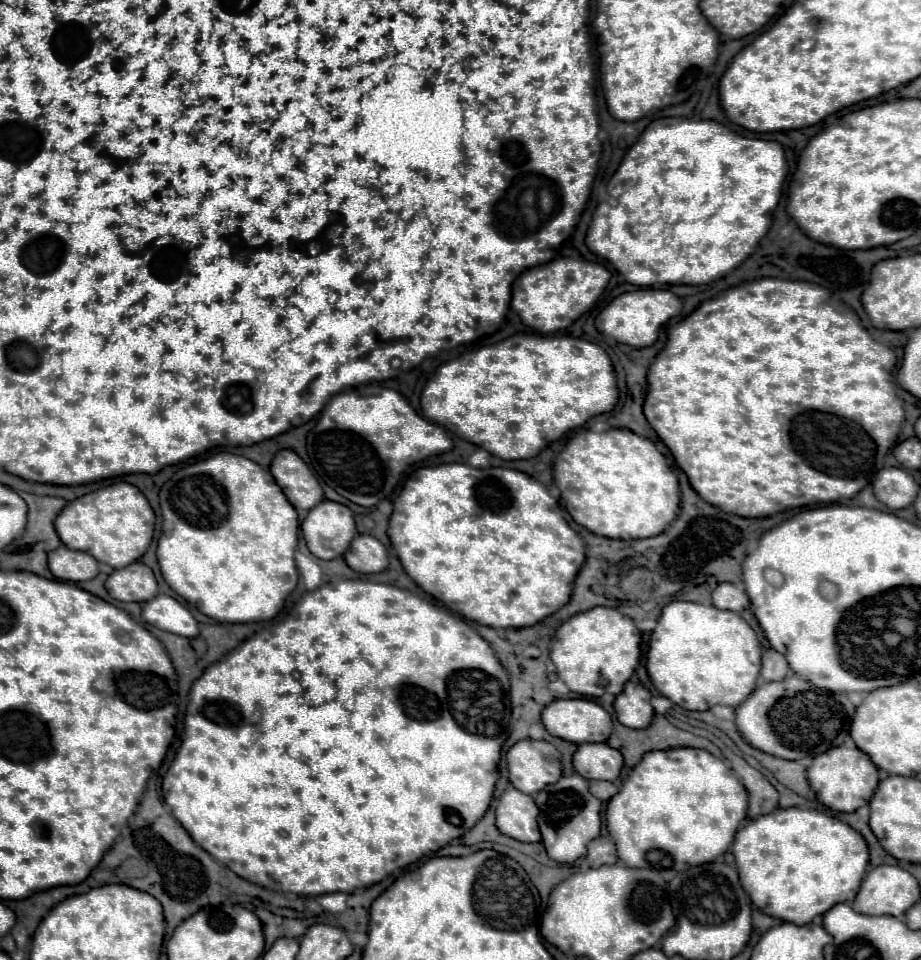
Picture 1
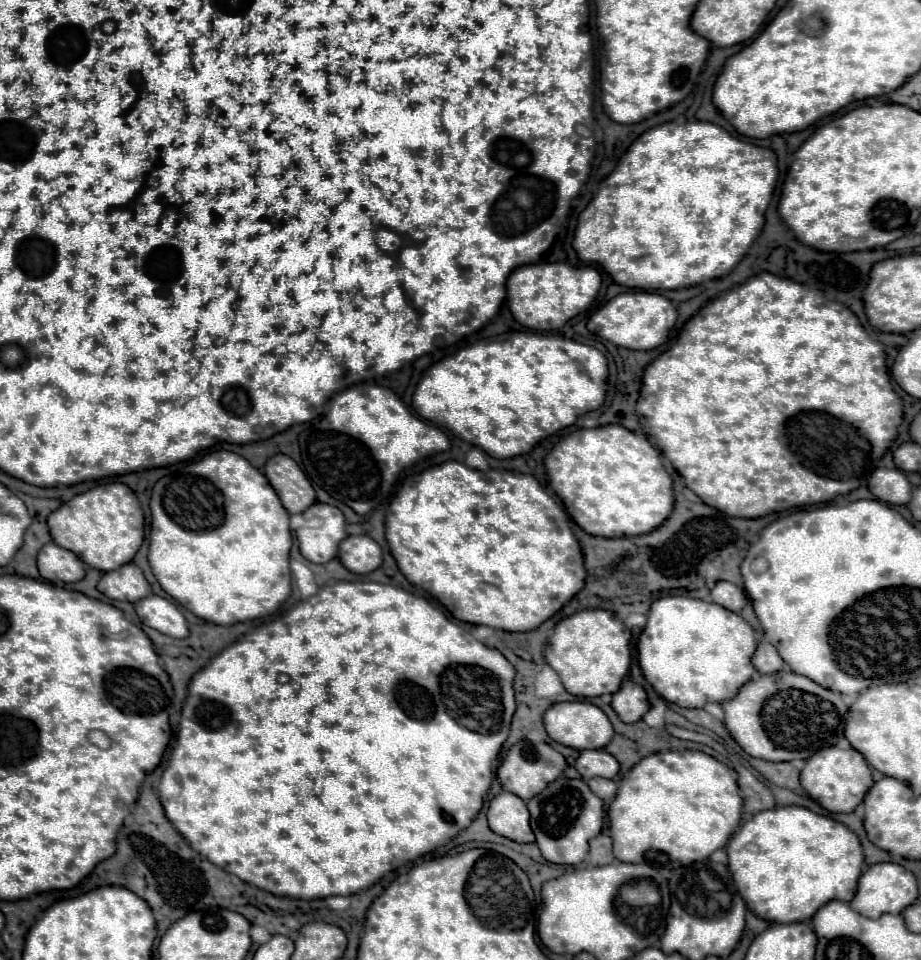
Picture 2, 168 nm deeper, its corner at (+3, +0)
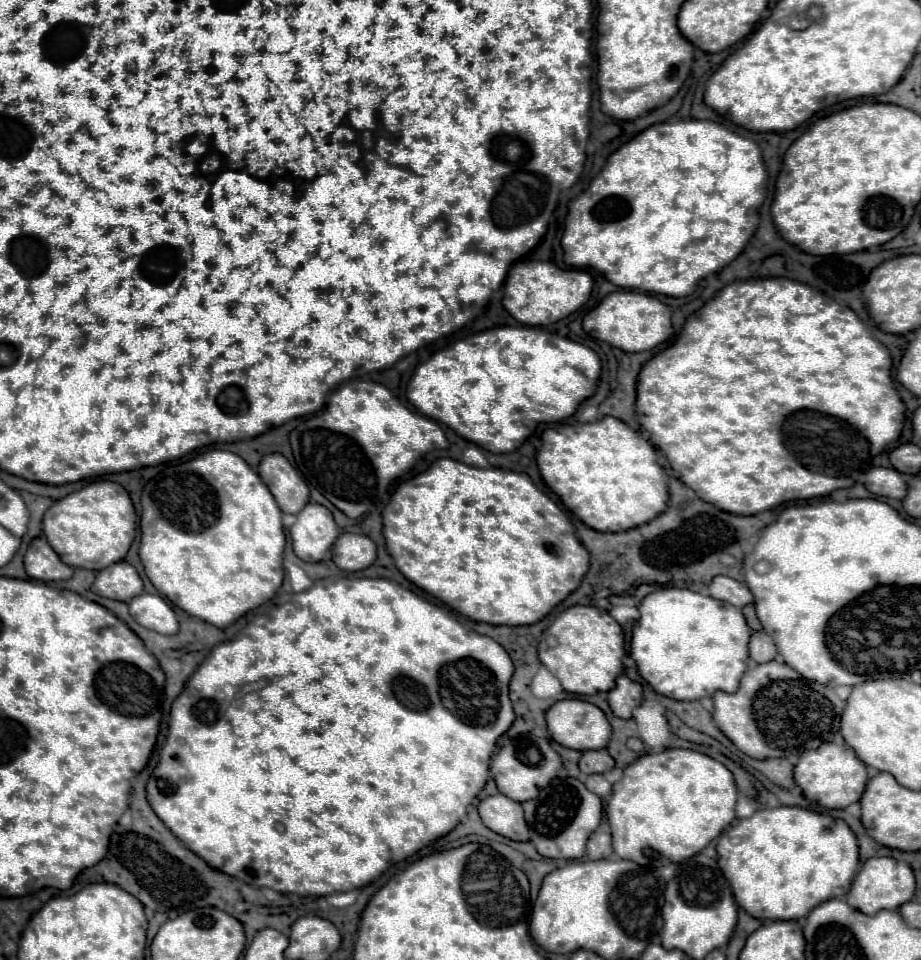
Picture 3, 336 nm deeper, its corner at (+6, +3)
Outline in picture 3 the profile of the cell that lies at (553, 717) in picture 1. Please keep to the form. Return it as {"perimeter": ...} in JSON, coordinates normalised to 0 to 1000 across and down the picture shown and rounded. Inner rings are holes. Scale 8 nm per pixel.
{"perimeter":[[[612,728],[612,730],[604,730],[595,741],[593,741],[593,753],[595,753],[595,764],[597,768],[619,780],[628,780],[628,782],[638,782],[638,780],[656,780],[664,757],[658,749],[658,745],[643,732],[630,730],[630,728]]]}

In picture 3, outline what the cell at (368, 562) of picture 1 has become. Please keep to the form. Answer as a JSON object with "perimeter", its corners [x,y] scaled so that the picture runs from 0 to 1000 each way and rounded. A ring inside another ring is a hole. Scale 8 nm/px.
{"perimeter":[[[371,555],[360,570],[360,584],[374,595],[393,595],[408,584],[408,568],[391,555]]]}

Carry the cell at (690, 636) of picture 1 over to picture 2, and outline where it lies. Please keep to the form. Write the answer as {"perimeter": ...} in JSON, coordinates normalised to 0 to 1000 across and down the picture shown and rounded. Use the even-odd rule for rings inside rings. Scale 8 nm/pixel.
{"perimeter":[[[722,621],[705,633],[692,681],[700,708],[716,725],[744,738],[763,738],[768,731],[798,727],[800,719],[815,708],[820,700],[815,692],[820,675],[820,658],[802,640],[776,627]]]}

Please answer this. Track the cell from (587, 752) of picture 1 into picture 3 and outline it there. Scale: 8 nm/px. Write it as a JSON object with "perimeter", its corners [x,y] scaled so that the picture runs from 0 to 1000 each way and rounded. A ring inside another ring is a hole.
{"perimeter":[[[649,780],[649,782],[634,782],[628,799],[632,805],[641,807],[641,805],[656,805],[660,799],[667,799],[667,791],[660,786],[658,780]]]}

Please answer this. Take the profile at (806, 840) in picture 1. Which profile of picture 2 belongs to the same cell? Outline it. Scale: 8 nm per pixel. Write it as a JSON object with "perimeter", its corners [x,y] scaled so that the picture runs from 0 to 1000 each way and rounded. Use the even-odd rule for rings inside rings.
{"perimeter":[[[872,840],[822,846],[789,879],[792,906],[811,946],[833,960],[874,960],[902,938],[922,940],[937,906],[933,873],[917,858]]]}

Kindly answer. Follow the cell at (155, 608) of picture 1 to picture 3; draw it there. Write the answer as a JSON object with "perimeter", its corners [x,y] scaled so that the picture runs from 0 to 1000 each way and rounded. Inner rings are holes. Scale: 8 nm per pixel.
{"perimeter":[[[154,618],[141,626],[141,641],[159,655],[176,661],[189,661],[193,657],[193,645],[189,634],[174,622]]]}

